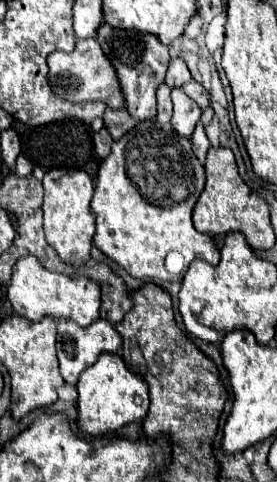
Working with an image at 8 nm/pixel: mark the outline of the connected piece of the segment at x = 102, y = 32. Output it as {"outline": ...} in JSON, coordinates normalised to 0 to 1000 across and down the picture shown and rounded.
{"outline":[[[368,48],[347,64],[347,85],[361,89],[375,114],[419,143],[433,185],[455,210],[455,230],[491,251],[542,251],[563,243],[563,185],[585,176],[599,143],[606,143],[606,98],[592,98],[556,73],[534,68],[484,68],[484,64],[433,64]]]}

